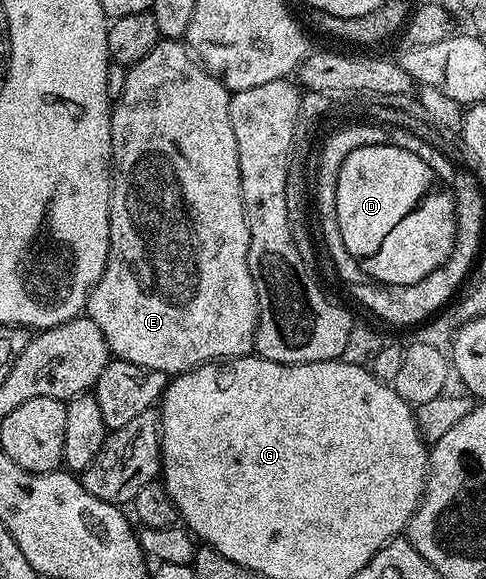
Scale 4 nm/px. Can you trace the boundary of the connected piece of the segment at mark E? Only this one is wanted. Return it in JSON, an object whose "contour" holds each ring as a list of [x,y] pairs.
{"contour":[[[162,40],[154,48],[150,48],[150,52],[146,52],[146,56],[142,56],[142,60],[138,60],[134,65],[127,67],[124,78],[124,87],[120,90],[120,99],[115,99],[112,106],[112,191],[110,192],[110,252],[106,260],[106,268],[102,272],[102,276],[98,280],[98,284],[94,284],[94,288],[88,297],[88,305],[86,307],[86,317],[94,320],[94,324],[98,324],[98,328],[102,332],[102,336],[106,336],[106,344],[109,351],[119,361],[129,362],[135,366],[144,366],[147,370],[157,370],[169,376],[185,374],[187,370],[193,370],[196,366],[202,366],[206,362],[215,362],[217,360],[227,360],[229,358],[243,358],[253,353],[256,344],[256,325],[260,319],[260,305],[258,304],[258,292],[254,280],[250,276],[250,264],[248,263],[248,253],[250,252],[250,228],[248,221],[244,215],[244,201],[242,200],[242,192],[240,191],[240,165],[238,164],[238,140],[234,140],[234,124],[230,124],[230,100],[232,94],[223,82],[219,82],[213,74],[209,74],[199,62],[196,61],[191,50],[180,40]]]}

